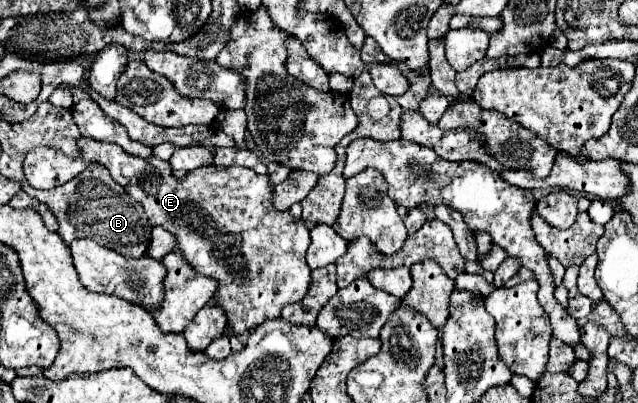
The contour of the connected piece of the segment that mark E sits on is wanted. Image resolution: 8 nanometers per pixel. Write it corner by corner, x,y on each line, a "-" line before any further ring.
79,138
77,148
79,148
79,158
65,156
61,150
49,146
33,148
23,164
27,182
33,188
49,190
53,186
67,184
91,164
105,166
111,172
113,180
121,184
133,200
141,202
153,226
165,226
165,230
177,236
177,248
181,248
189,264
199,274
213,276
219,280
219,290
215,294
215,300
225,310
227,320
237,336
257,328
261,322
269,318
277,318
285,304
301,302
307,296
311,286
311,268
305,262
305,252
309,248
309,228
301,218
293,218
289,210
281,212
273,206
273,184
269,182
269,176
253,174
253,170
245,170
243,166
231,166
231,168
205,166
187,174
179,182
173,176
169,162
157,156
147,156
147,158
131,156
119,146
97,142
91,138

